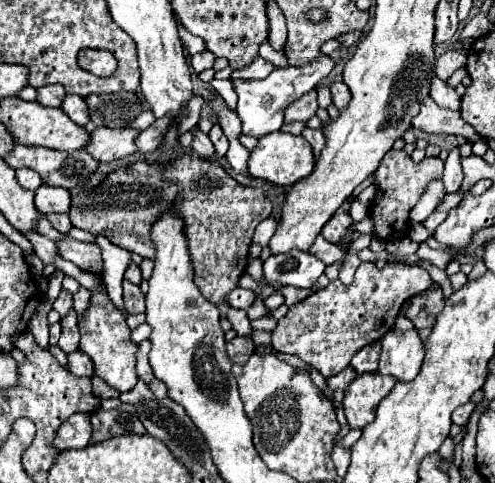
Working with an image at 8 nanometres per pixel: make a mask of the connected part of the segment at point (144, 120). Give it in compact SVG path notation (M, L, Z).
M146 110L146 112L142 112L134 122L130 122L128 124L128 128L138 128L138 130L146 130L150 124L154 124L154 120L156 120L156 116L152 114L152 110Z

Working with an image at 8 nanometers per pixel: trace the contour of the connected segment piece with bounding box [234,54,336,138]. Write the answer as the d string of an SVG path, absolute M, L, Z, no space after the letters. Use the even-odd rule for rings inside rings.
M318 56L314 62L304 64L304 66L288 66L288 68L274 68L272 74L264 80L258 82L234 82L236 86L236 94L238 94L238 118L242 120L242 134L254 136L254 138L262 138L270 132L280 130L280 126L284 124L284 110L286 104L298 100L302 94L310 92L322 78L326 78L332 68L334 68L334 60L330 56Z

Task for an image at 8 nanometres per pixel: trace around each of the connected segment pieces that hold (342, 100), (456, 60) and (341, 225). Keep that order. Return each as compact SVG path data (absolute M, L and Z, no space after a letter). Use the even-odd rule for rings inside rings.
M336 82L336 84L330 84L330 94L332 94L332 104L342 110L342 106L346 106L346 102L350 100L350 90L344 82Z
M456 48L456 50L448 50L446 54L438 56L434 60L434 72L440 80L448 80L460 66L466 66L466 58L468 58L468 52L462 50L462 48Z
M342 204L340 210L334 214L334 218L330 218L330 222L326 222L326 226L322 228L322 236L324 236L328 242L340 244L340 242L346 238L350 224L352 224L350 204Z

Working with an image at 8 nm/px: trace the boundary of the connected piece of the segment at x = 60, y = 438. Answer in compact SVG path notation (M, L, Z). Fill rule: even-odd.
M74 414L70 416L56 432L52 446L62 452L70 448L86 448L90 444L90 416L88 414Z

